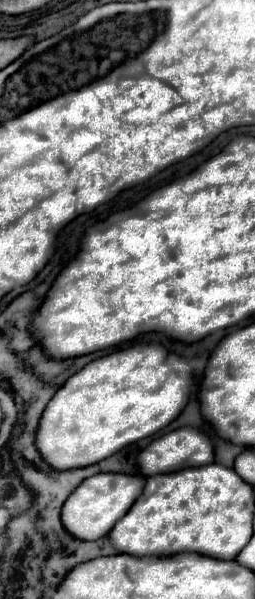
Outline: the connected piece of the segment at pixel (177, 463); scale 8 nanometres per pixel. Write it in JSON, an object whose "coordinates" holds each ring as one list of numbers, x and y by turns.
{"coordinates":[[179,428,153,440,137,456,137,470,143,478,169,474,187,466,205,466,213,462,213,444,195,428]]}

